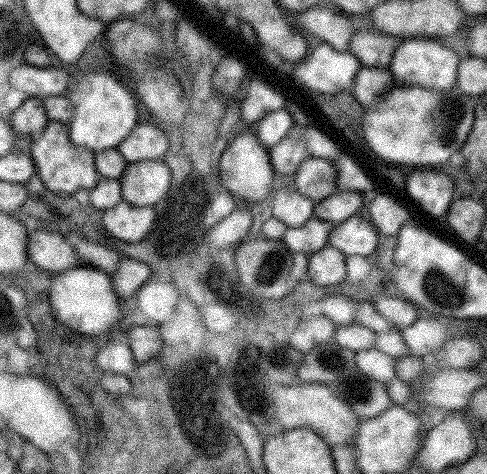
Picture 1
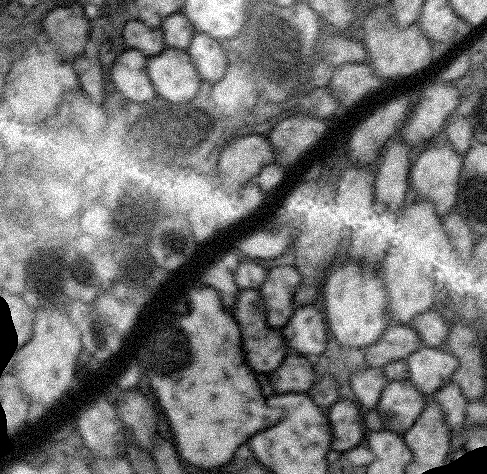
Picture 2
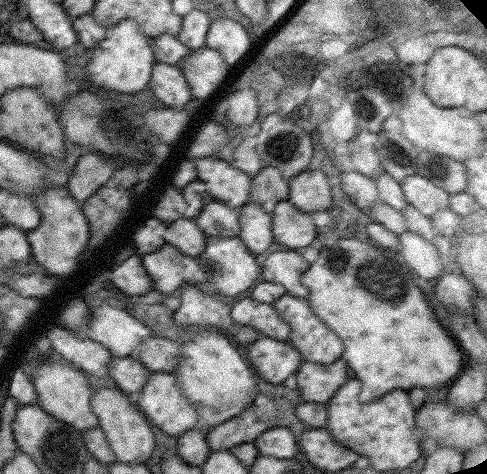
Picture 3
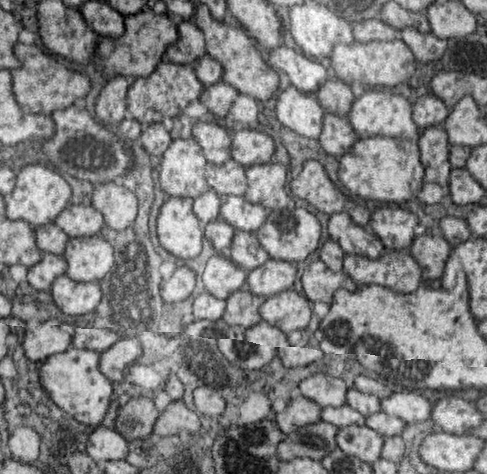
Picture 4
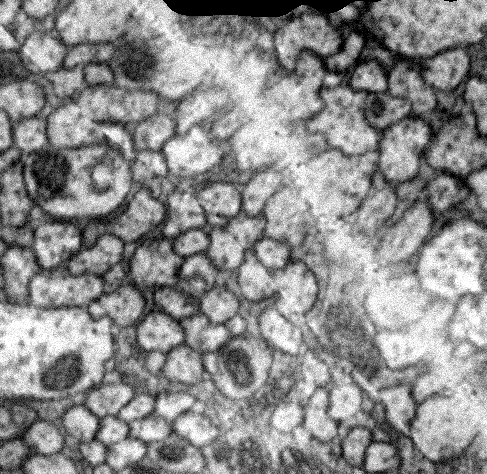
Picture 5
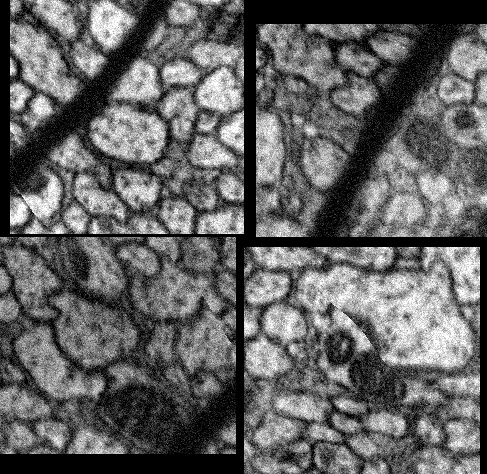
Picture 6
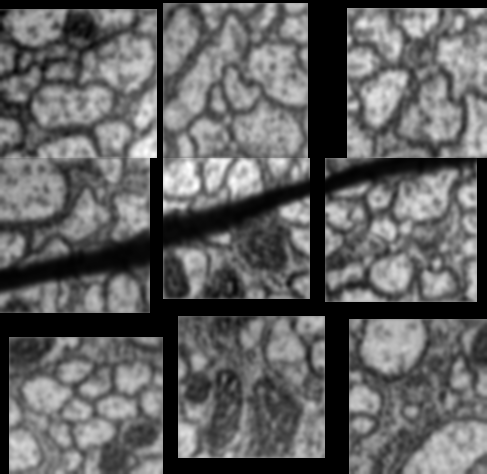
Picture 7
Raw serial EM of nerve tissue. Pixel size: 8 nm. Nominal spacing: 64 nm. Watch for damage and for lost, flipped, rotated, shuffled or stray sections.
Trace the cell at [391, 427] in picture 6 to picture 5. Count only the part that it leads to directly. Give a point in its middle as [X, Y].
[80, 423]

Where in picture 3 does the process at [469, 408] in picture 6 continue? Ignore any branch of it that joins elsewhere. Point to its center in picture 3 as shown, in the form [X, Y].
[486, 316]

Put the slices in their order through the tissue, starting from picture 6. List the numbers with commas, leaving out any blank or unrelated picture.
6, 2, 4, 3, 7, 1, 5

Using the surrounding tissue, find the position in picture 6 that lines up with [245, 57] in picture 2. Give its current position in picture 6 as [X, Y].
[149, 449]

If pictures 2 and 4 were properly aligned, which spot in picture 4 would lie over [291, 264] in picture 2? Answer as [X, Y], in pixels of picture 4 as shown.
[330, 216]

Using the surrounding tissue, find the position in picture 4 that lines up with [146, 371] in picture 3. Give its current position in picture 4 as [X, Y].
[340, 112]

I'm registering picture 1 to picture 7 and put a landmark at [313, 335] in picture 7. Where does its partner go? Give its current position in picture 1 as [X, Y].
[158, 322]

